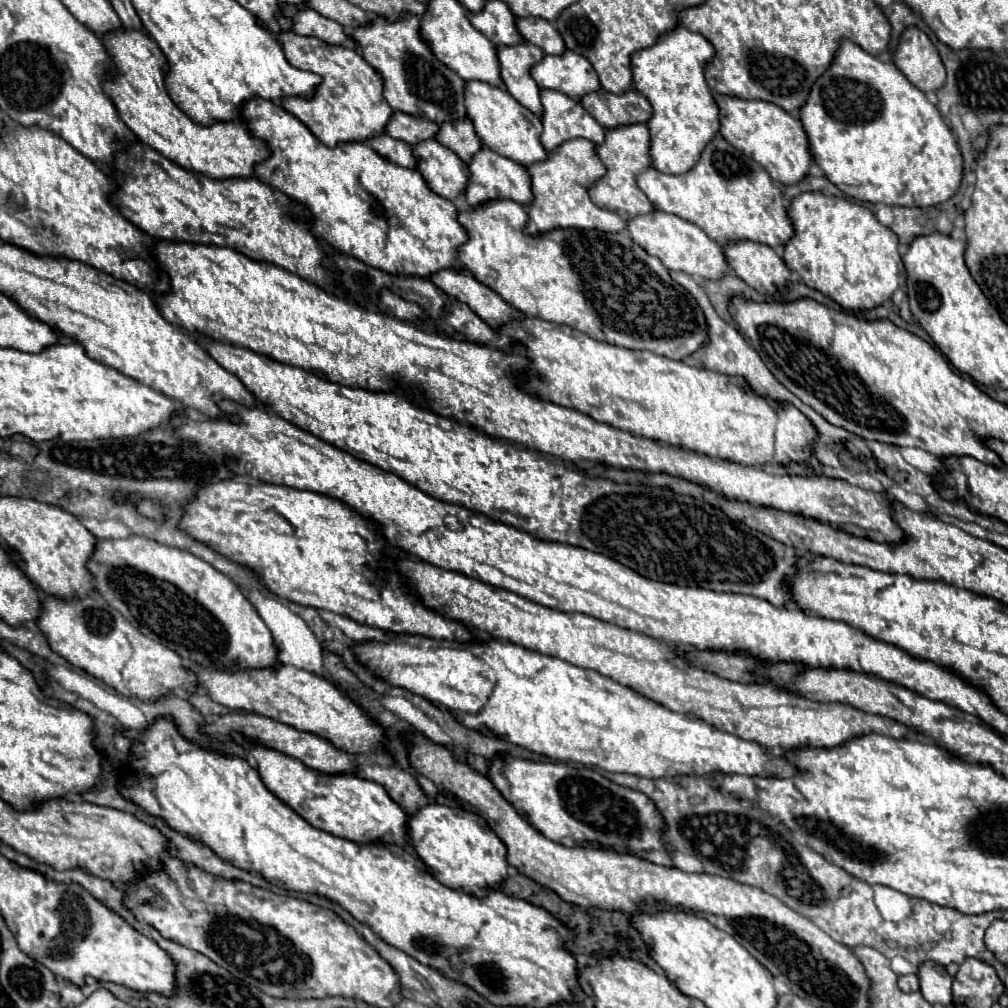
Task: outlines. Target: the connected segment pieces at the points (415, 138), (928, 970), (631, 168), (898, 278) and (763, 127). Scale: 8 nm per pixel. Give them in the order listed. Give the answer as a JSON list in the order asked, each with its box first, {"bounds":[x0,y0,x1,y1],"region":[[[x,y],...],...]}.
[{"bounds":[386,112,438,144],"region":[[[394,112],[386,124],[386,132],[406,144],[418,144],[420,140],[434,138],[438,124],[420,116],[408,116],[406,112]]]},{"bounds":[918,960,952,1006],"region":[[[926,960],[918,966],[918,980],[920,980],[920,992],[930,1004],[946,1006],[952,1002],[952,976],[946,972],[944,966]]]},{"bounds":[588,124,654,218],"region":[[[622,124],[616,128],[606,128],[604,142],[596,144],[596,154],[602,160],[606,174],[594,184],[590,184],[588,188],[590,200],[600,208],[616,212],[622,218],[630,218],[630,216],[638,216],[654,210],[650,200],[636,186],[636,174],[642,172],[644,168],[650,168],[648,148],[650,148],[650,134],[646,124]]]},{"bounds":[784,192,904,310],"region":[[[802,192],[790,200],[788,218],[792,222],[794,236],[784,244],[786,266],[796,272],[806,286],[836,300],[842,308],[870,310],[890,300],[894,290],[904,286],[904,264],[898,254],[898,236],[890,228],[882,226],[868,208],[840,196]]]},{"bounds":[716,94,812,186],"region":[[[716,94],[716,106],[720,110],[720,136],[736,150],[756,160],[774,182],[788,186],[796,184],[808,174],[812,162],[808,138],[802,128],[802,122],[796,116],[772,102],[746,100],[726,94]]]}]

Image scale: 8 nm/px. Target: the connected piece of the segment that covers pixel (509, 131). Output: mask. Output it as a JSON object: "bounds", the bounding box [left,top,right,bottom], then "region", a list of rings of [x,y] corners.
{"bounds":[464,80,546,166],"region":[[[468,80],[464,84],[466,84],[464,88],[466,114],[472,120],[474,130],[484,146],[488,146],[500,156],[516,160],[522,166],[532,164],[536,160],[544,160],[546,150],[540,144],[540,118],[536,114],[518,104],[504,88],[480,80]]]}

